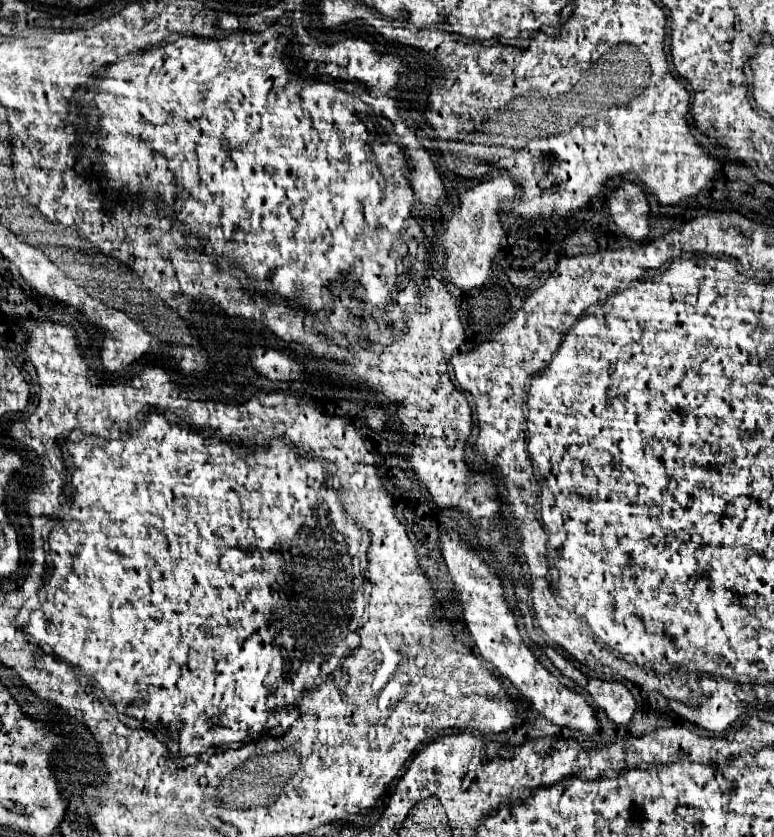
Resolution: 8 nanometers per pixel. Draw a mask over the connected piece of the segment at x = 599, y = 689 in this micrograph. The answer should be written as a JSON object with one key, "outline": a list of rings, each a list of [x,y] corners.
{"outline":[[[591,680],[591,682],[581,682],[581,688],[585,688],[595,704],[605,710],[605,714],[615,722],[615,724],[627,724],[631,716],[635,714],[635,700],[627,686],[621,682],[603,682],[603,680]]]}

